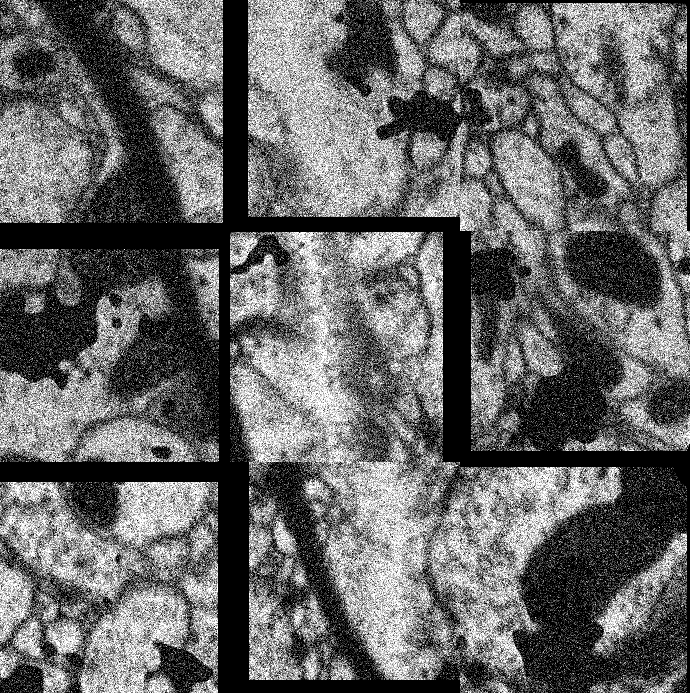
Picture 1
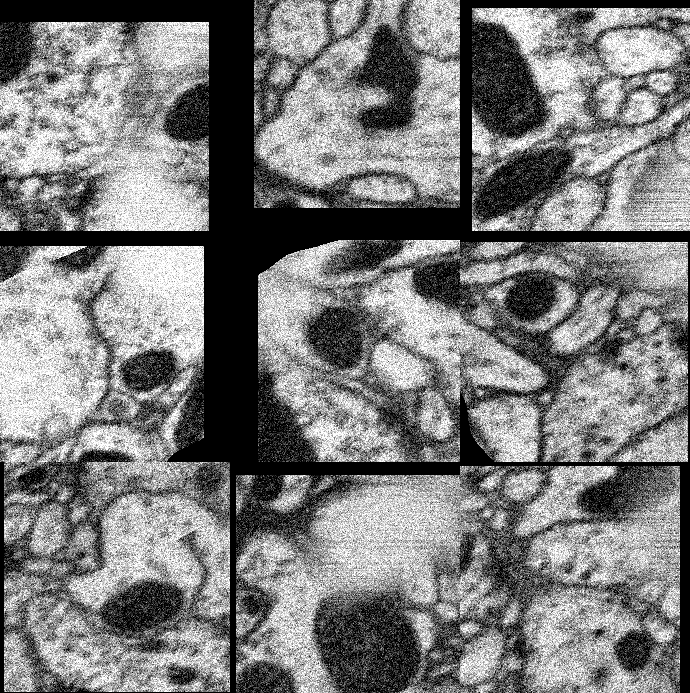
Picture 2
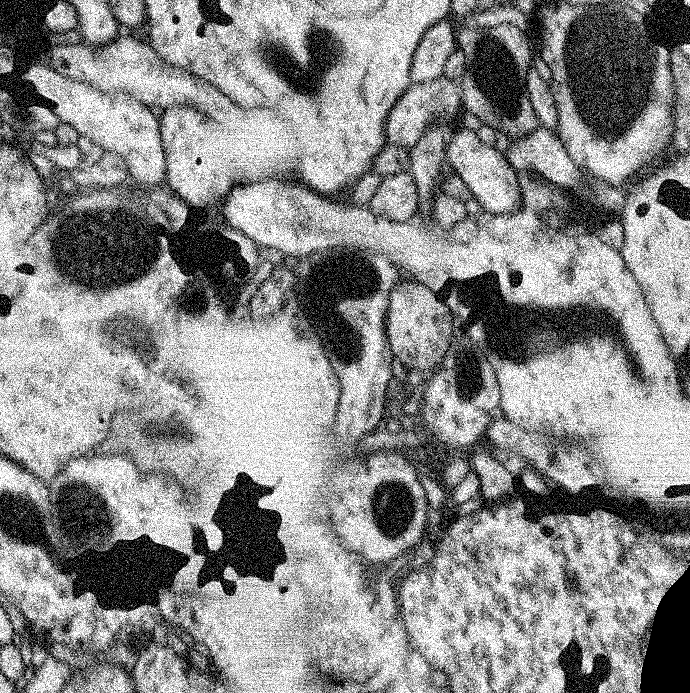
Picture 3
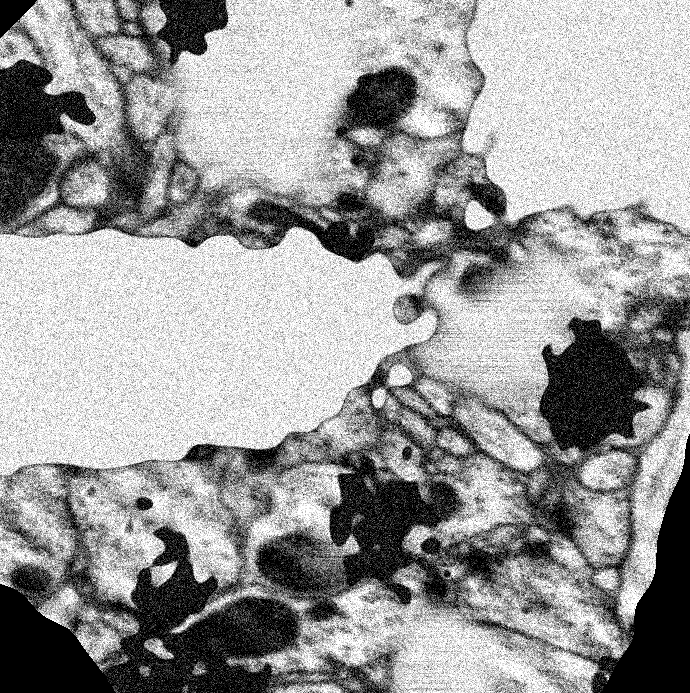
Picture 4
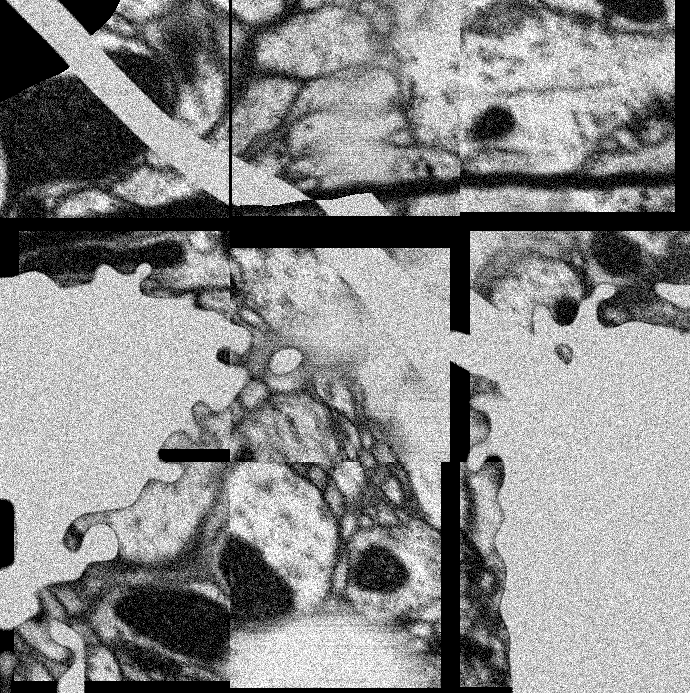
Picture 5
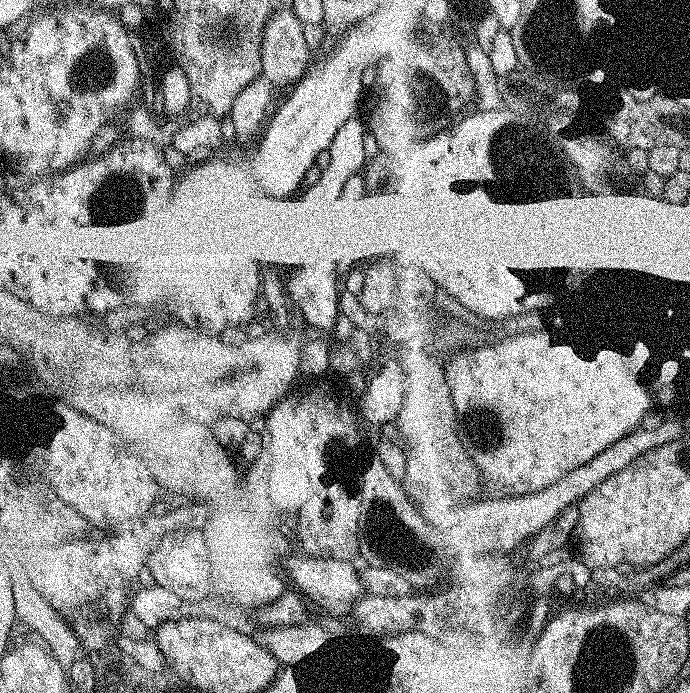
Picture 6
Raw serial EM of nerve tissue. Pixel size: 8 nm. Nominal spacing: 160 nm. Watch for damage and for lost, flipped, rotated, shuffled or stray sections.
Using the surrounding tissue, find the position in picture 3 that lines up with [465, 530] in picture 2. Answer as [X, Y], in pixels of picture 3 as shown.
[384, 461]

